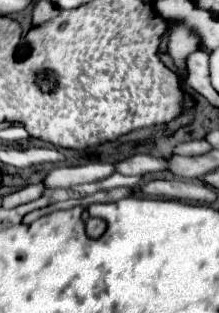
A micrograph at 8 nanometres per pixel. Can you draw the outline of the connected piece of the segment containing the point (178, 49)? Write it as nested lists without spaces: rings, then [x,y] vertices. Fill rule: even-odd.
[[[173,22],[171,32],[169,32],[169,54],[175,60],[177,68],[181,70],[181,74],[185,76],[185,60],[191,52],[195,52],[199,48],[199,38],[195,34],[191,34],[183,22]]]

